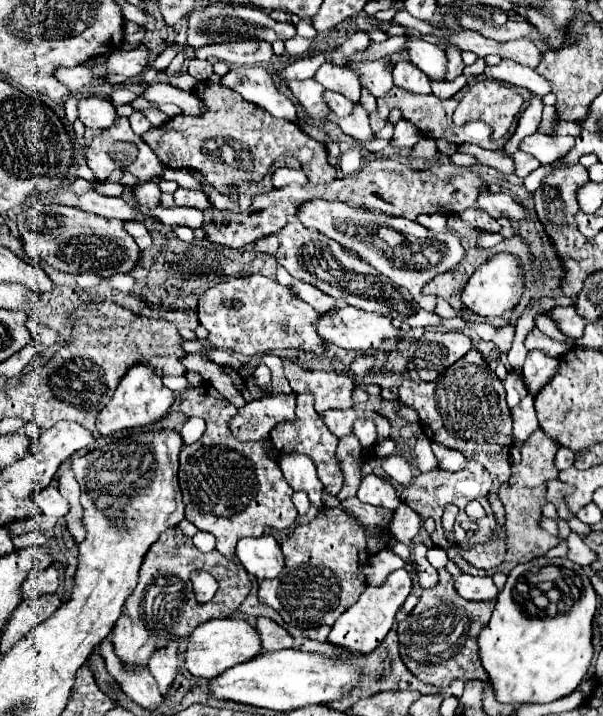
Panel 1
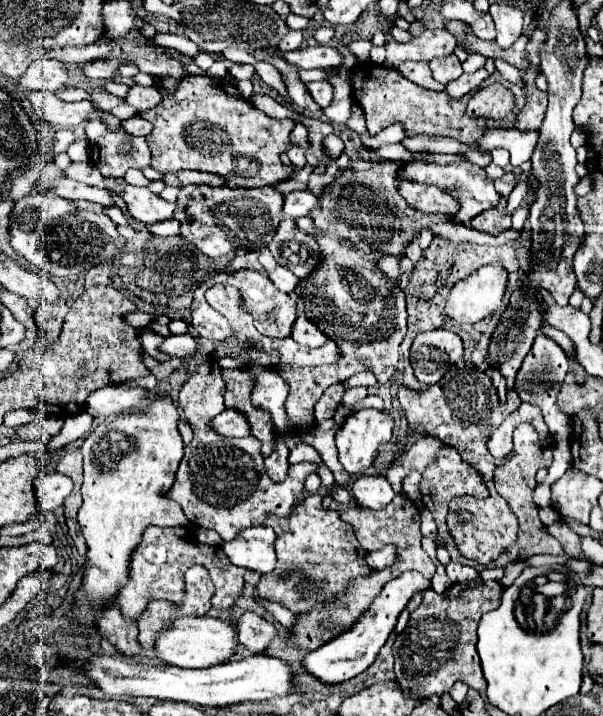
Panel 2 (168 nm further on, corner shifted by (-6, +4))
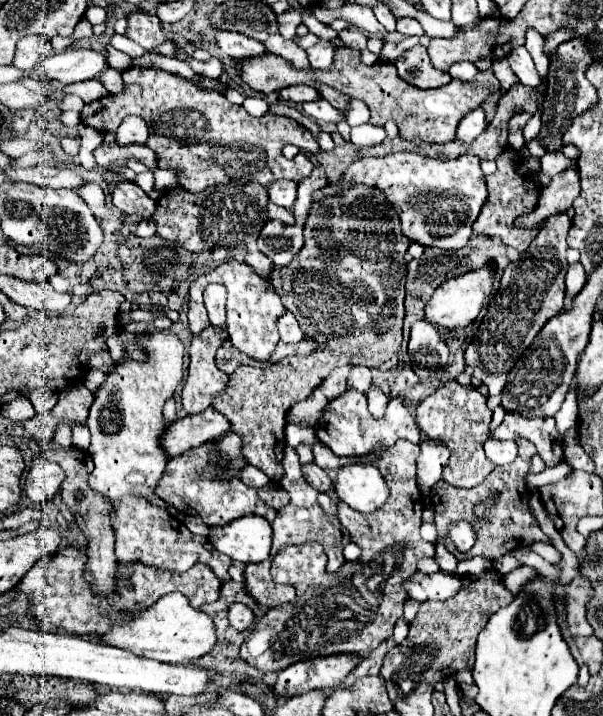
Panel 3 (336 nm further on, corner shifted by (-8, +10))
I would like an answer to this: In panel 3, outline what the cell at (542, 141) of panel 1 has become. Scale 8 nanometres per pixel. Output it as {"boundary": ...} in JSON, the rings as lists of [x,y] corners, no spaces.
{"boundary":[[[474,109],[472,113],[468,113],[460,125],[458,125],[458,131],[456,131],[456,139],[464,141],[464,143],[472,143],[478,135],[482,135],[488,127],[488,121],[486,121],[486,113],[484,109]]]}

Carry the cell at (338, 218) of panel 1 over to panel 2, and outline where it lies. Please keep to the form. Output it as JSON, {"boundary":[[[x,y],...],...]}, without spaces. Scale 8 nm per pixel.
{"boundary":[[[292,191],[292,193],[284,195],[284,207],[282,207],[282,211],[288,217],[296,219],[296,217],[308,215],[314,207],[318,207],[318,203],[320,203],[320,197],[312,195],[310,191]]]}

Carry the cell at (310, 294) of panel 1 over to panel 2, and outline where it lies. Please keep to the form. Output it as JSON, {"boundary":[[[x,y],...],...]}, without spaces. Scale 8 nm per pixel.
{"boundary":[[[276,267],[272,273],[268,273],[268,277],[270,277],[270,281],[272,281],[280,291],[284,291],[284,293],[292,293],[294,287],[298,285],[298,279],[296,279],[294,273],[292,273],[290,269],[286,269],[286,267]]]}

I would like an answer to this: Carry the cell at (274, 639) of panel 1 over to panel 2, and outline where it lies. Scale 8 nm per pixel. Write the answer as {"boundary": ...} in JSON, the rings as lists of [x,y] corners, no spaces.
{"boundary":[[[242,613],[238,619],[238,643],[252,653],[260,653],[276,635],[272,623],[256,613]]]}

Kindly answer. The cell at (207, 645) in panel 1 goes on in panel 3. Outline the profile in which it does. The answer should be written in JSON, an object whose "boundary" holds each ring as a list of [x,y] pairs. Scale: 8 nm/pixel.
{"boundary":[[[168,593],[160,597],[160,601],[156,601],[140,617],[130,619],[126,615],[114,613],[110,619],[112,619],[112,629],[102,637],[108,645],[120,647],[120,649],[132,651],[134,655],[150,657],[162,663],[198,661],[200,657],[210,653],[218,643],[214,619],[208,617],[204,611],[194,609],[182,593]]]}

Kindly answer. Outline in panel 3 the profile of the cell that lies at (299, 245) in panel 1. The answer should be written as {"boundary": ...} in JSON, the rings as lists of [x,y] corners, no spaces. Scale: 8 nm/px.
{"boundary":[[[268,221],[260,231],[258,249],[268,255],[278,267],[288,265],[304,245],[300,225],[284,225],[282,221]]]}

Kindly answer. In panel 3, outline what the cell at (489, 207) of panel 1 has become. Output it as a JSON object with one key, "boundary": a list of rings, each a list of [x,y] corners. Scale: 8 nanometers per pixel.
{"boundary":[[[392,153],[386,157],[366,157],[354,161],[344,179],[338,185],[326,185],[316,191],[314,201],[356,183],[380,187],[386,193],[388,203],[392,203],[400,213],[404,235],[422,245],[440,249],[464,247],[472,235],[472,223],[476,221],[484,201],[488,201],[488,187],[484,185],[484,173],[476,155],[462,155],[458,159],[444,161],[414,153]]]}

